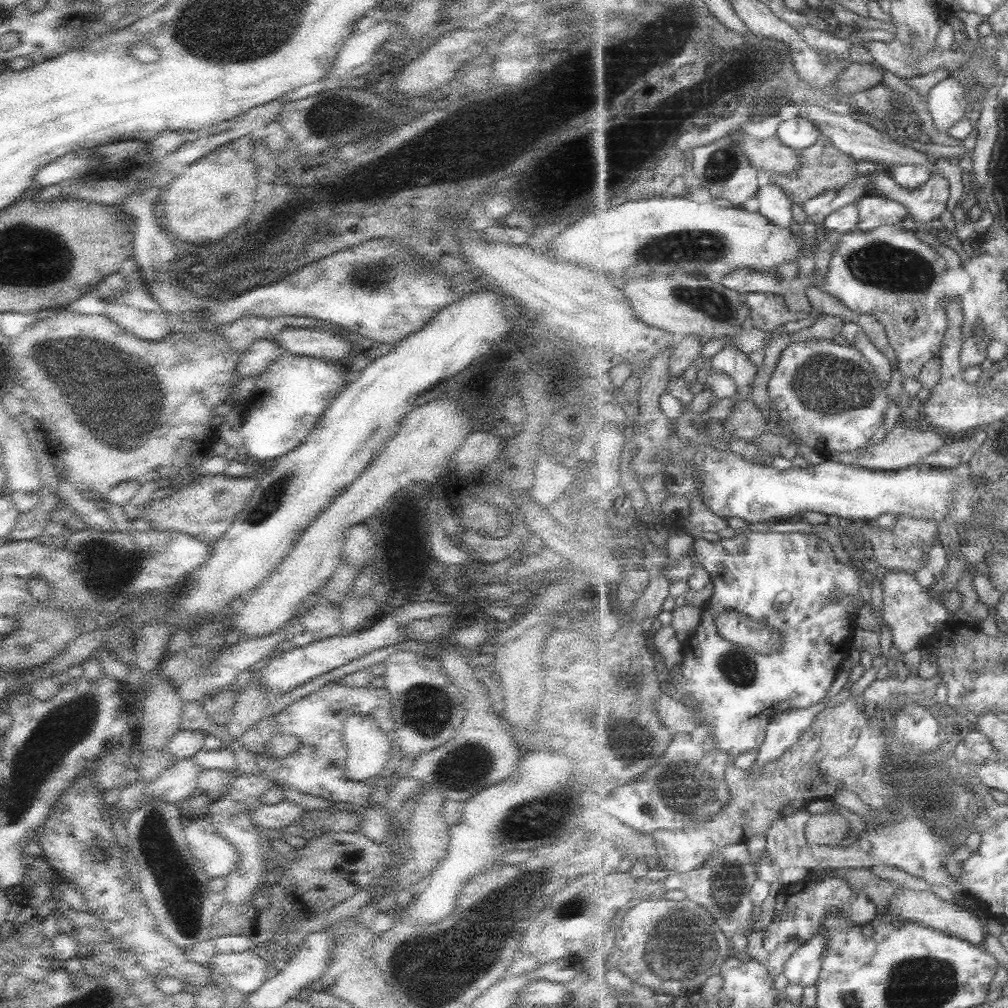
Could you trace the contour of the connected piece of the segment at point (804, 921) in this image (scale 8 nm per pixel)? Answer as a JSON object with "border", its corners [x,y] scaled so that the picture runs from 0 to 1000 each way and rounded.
{"border":[[[821,870],[819,872],[813,872],[813,874],[795,873],[788,877],[777,878],[772,889],[771,897],[768,905],[767,915],[763,920],[757,922],[756,924],[744,926],[742,929],[743,935],[741,938],[741,946],[748,953],[756,953],[762,961],[764,961],[764,967],[769,971],[770,968],[776,968],[779,966],[780,955],[782,952],[788,948],[791,942],[802,937],[804,933],[808,932],[810,929],[815,927],[817,924],[817,912],[823,904],[835,904],[839,910],[847,913],[851,917],[861,917],[863,914],[869,912],[870,907],[873,907],[874,903],[863,890],[855,888],[852,883],[849,883],[841,873],[831,870]]]}

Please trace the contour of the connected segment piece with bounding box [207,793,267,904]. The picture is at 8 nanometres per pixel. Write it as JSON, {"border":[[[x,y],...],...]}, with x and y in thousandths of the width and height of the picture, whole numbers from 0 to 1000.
{"border":[[[226,787],[218,794],[208,798],[205,810],[214,824],[224,829],[238,848],[238,857],[223,870],[225,878],[217,893],[226,895],[226,897],[244,897],[248,893],[250,885],[260,877],[265,865],[265,862],[262,862],[264,846],[258,838],[258,829],[252,819],[251,809],[246,806],[246,800],[242,796],[234,796]]]}

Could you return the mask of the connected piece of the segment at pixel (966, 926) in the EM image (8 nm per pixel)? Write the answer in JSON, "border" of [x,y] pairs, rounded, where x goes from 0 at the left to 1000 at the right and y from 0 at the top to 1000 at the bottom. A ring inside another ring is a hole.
{"border":[[[895,881],[887,889],[887,893],[881,897],[880,903],[901,914],[921,918],[923,921],[931,922],[933,925],[941,926],[947,930],[954,930],[954,933],[961,933],[970,938],[976,939],[976,935],[981,929],[976,914],[968,908],[968,905],[965,905],[964,902],[953,901],[946,894],[932,891],[924,882],[913,884]]]}

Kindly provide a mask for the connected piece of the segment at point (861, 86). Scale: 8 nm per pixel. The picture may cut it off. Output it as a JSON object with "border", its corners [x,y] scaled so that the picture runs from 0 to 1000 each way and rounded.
{"border":[[[843,63],[829,79],[829,91],[845,94],[876,83],[877,69],[869,63]]]}

